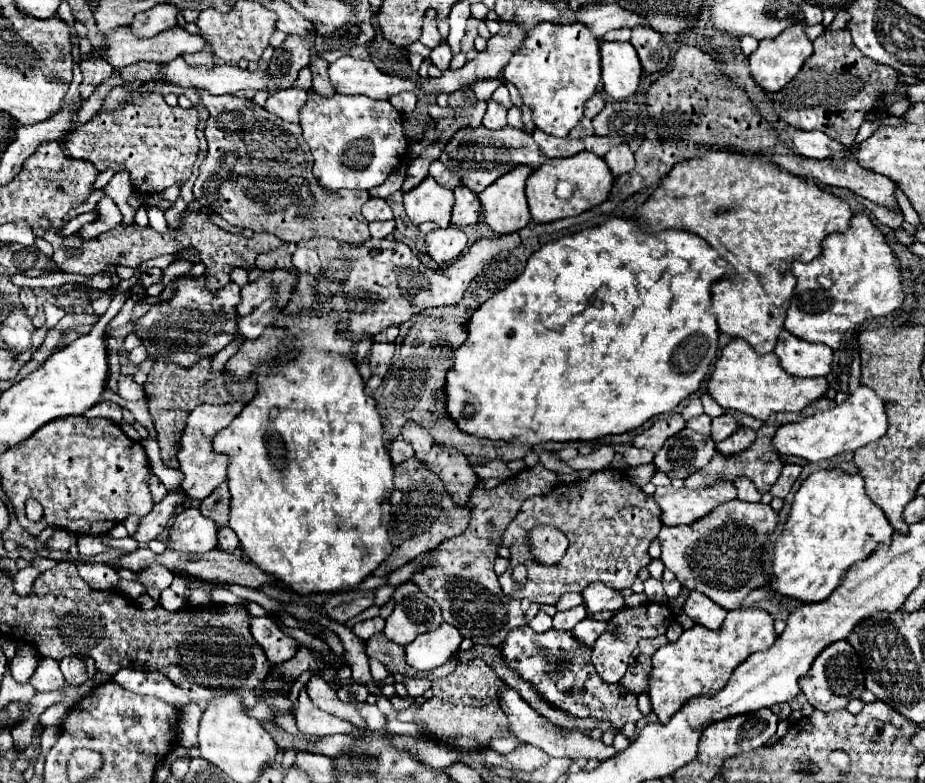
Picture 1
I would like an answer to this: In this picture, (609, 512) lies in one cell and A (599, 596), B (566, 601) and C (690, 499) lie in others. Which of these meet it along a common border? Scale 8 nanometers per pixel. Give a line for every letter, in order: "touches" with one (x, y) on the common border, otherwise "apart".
A: touches (601, 583)
B: touches (566, 593)
C: touches (659, 509)

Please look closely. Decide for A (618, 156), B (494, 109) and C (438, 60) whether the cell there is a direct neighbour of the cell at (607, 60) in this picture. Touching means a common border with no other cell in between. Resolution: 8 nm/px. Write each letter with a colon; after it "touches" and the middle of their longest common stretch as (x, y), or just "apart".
A: apart
B: apart
C: apart

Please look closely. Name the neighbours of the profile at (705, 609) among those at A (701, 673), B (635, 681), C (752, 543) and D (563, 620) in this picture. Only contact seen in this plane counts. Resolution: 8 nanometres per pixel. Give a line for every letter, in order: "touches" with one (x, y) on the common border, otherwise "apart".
A: touches (713, 629)
B: apart
C: touches (711, 599)
D: apart

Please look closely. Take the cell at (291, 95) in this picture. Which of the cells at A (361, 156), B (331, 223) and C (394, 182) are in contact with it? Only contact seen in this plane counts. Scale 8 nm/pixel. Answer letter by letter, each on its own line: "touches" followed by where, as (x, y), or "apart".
A: touches (302, 107)
B: touches (278, 117)
C: apart

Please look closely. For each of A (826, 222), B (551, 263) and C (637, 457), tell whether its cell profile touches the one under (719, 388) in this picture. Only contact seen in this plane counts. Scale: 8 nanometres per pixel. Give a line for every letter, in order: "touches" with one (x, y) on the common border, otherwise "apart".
A: touches (751, 346)
B: touches (711, 369)
C: apart

